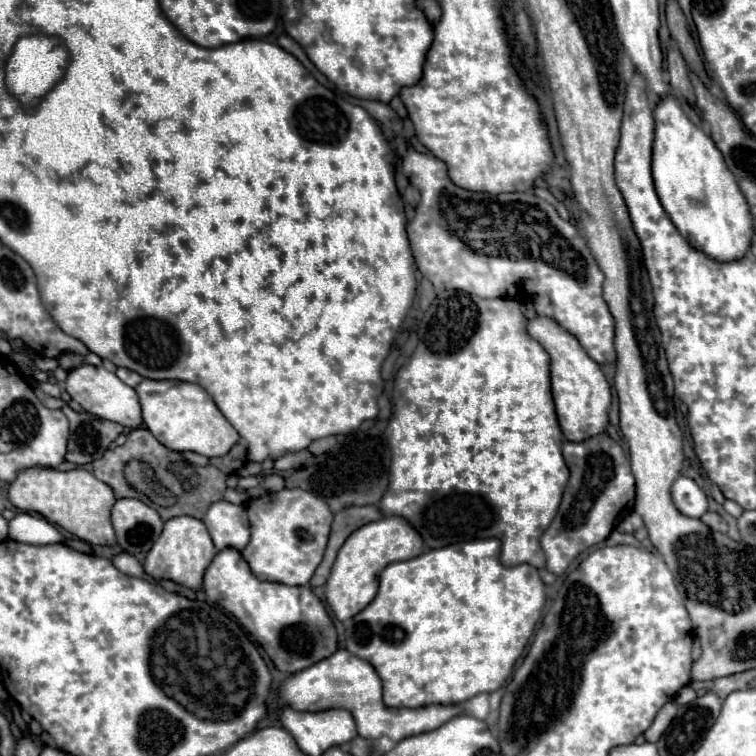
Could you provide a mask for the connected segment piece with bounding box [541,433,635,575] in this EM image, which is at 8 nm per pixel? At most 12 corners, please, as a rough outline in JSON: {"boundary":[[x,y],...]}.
{"boundary":[[607,433],[565,441],[571,477],[541,535],[561,575],[635,503],[635,479]]}

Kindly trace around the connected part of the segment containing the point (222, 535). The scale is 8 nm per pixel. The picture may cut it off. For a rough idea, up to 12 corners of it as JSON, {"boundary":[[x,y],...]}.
{"boundary":[[217,501],[203,523],[217,549],[249,543],[243,505]]}

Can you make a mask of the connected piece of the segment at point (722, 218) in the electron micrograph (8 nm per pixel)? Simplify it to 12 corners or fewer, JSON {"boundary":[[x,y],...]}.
{"boundary":[[677,99],[655,107],[653,179],[691,247],[747,255],[749,205]]}

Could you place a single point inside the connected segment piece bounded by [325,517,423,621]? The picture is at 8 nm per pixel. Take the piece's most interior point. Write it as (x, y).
(352, 585)

